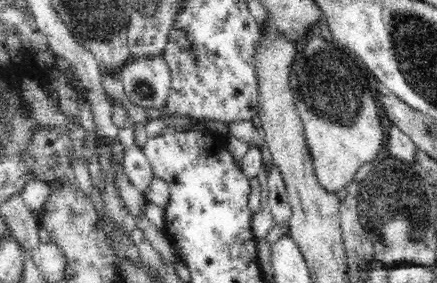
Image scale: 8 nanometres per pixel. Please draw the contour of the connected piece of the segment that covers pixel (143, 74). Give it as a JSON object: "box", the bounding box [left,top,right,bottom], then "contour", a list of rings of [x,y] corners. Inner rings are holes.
{"box":[120,55,171,108],"contour":[[[162,55],[130,59],[122,66],[120,81],[131,104],[161,108],[171,94],[171,72]]]}

